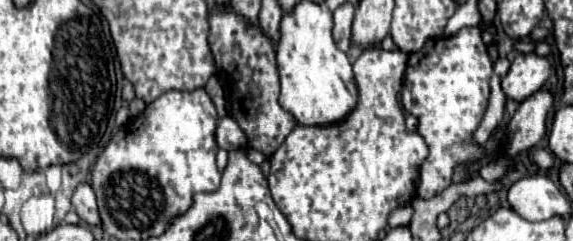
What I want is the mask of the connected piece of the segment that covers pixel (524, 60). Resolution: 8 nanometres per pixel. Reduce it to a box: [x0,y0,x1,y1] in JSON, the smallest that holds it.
[502,54,550,102]

